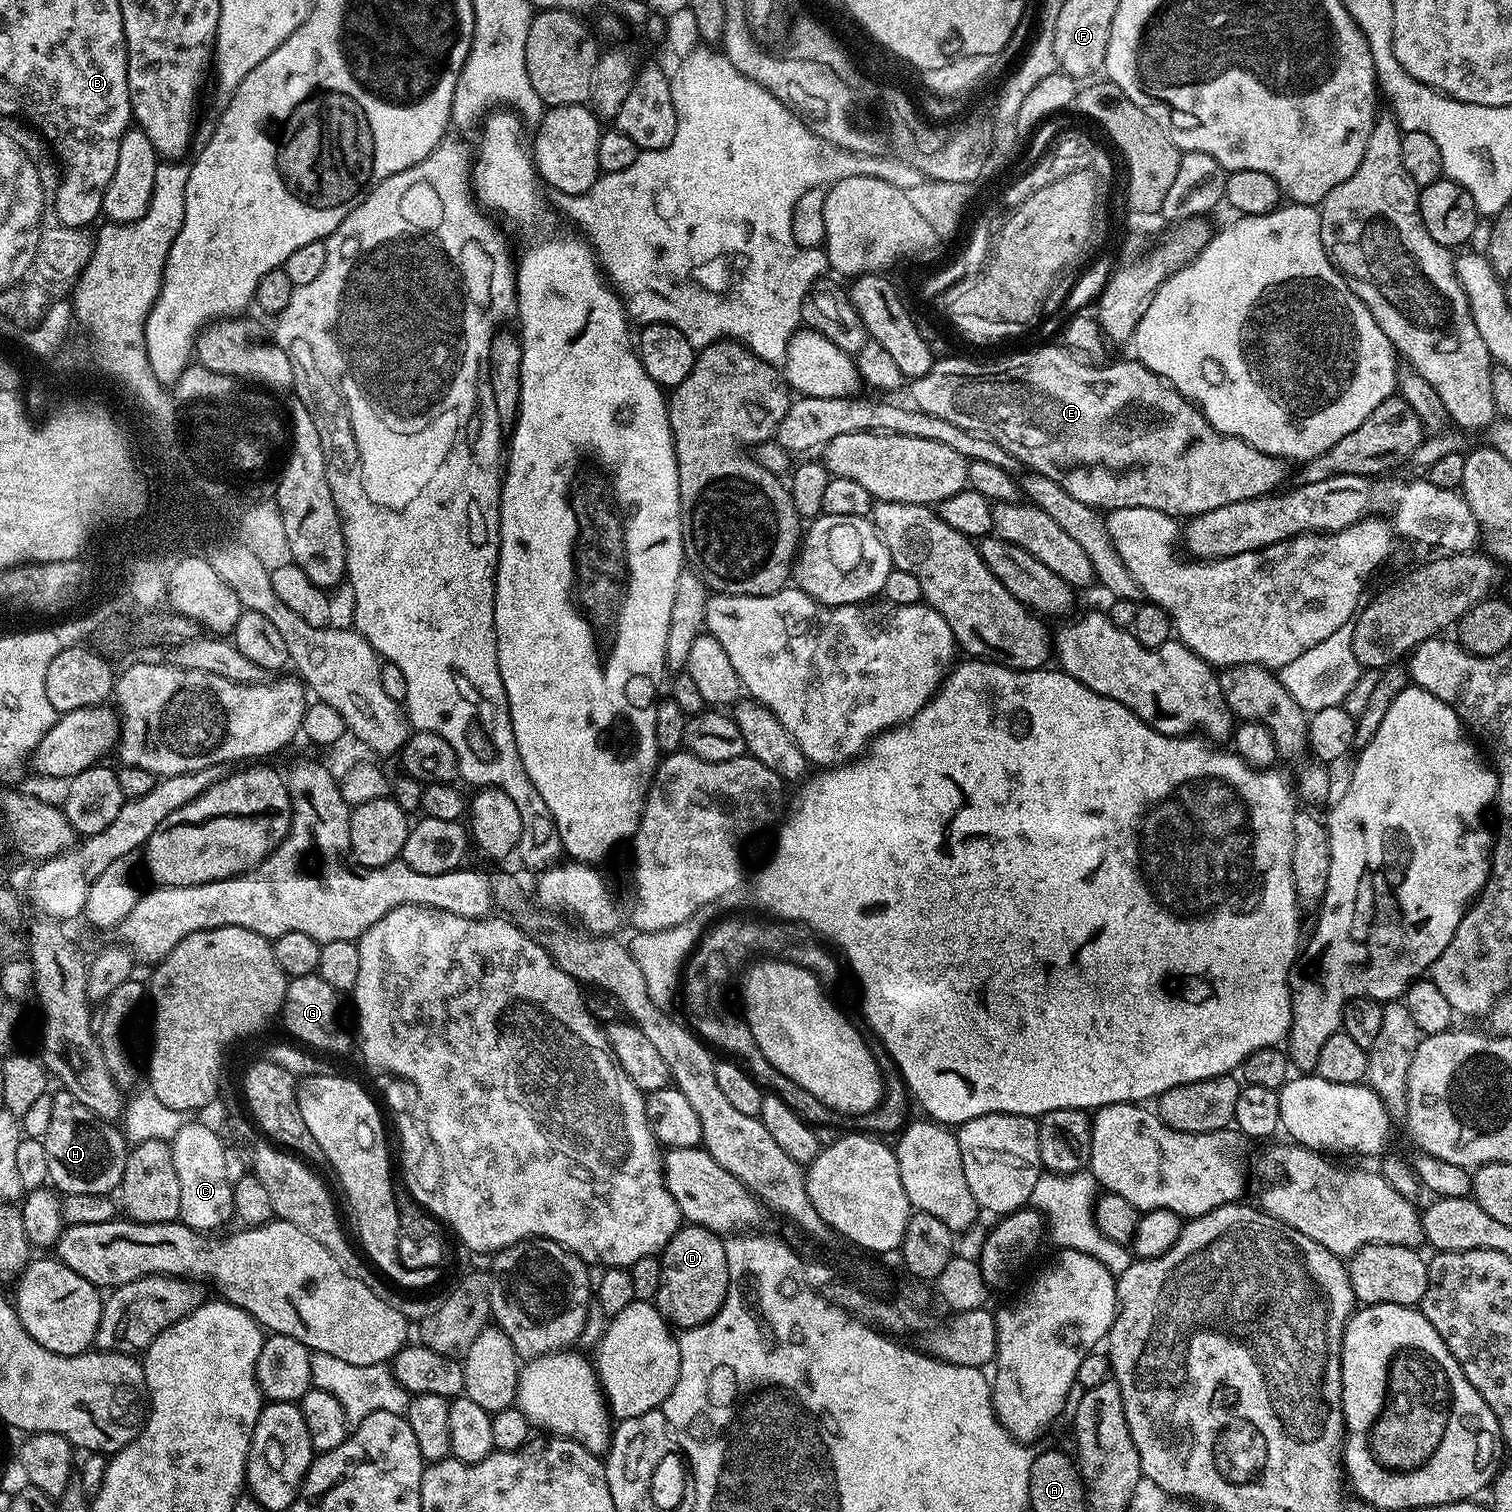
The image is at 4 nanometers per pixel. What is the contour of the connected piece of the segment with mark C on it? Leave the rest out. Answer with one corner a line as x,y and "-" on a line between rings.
185,1121
170,1142
174,1170
177,1171
178,1186
181,1187
179,1221
199,1232
211,1232
234,1216
233,1183
228,1176
226,1146
209,1124

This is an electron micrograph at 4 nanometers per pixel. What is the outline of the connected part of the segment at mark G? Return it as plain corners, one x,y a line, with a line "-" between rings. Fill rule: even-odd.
318,975
293,976
289,979
288,989
284,995
282,1021
293,1041
307,1046
312,1050
326,1052
344,1052
353,1047
354,1036
348,1033
348,1024
344,1021
344,1004
341,993
334,990
334,986
322,982

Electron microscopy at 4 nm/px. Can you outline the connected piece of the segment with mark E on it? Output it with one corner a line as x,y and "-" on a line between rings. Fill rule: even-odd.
1048,344
1045,348
1032,348
1029,352
1016,352
1013,356
1004,356
1001,360
994,361
993,364
979,364
976,360
963,360
960,354
955,354
946,360
936,360
926,375
911,381
911,403
921,408
926,414
938,414
938,418
946,418
946,422
954,422
954,426
962,426
962,430
980,432
983,436
994,438
998,446
1010,450
1010,454
1020,459
1025,469
1049,476
1054,482
1058,482
1058,486
1062,486
1062,490
1066,490
1066,494
1074,494
1078,502
1086,502
1097,510
1142,506
1150,510
1162,510
1162,514
1170,514
1177,518
1191,518
1201,516
1210,510
1218,510
1218,506
1253,500
1259,496
1275,493
1281,487
1279,484
1287,478
1288,468
1290,468
1289,461
1281,460
1278,456
1262,454
1254,450
1254,446
1242,442
1238,437
1224,436
1218,430
1214,430
1214,426
1208,424
1207,418
1191,400
1187,400
1178,389
1167,384
1161,376
1151,372
1139,360
1129,358
1129,360
1116,360
1113,364
1085,362
1067,347
1059,347
1055,348
1054,345

